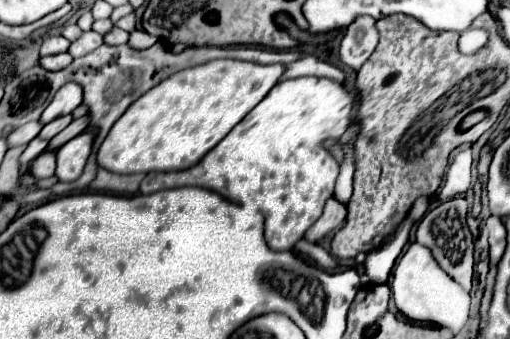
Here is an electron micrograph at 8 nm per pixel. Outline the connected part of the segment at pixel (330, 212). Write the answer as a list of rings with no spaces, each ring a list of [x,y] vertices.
[[[329,199],[327,205],[325,205],[325,211],[321,215],[321,219],[305,233],[305,239],[311,241],[311,243],[317,243],[321,237],[325,237],[329,231],[333,231],[335,227],[339,227],[345,219],[347,211],[345,211],[345,205],[339,203],[337,199]]]

